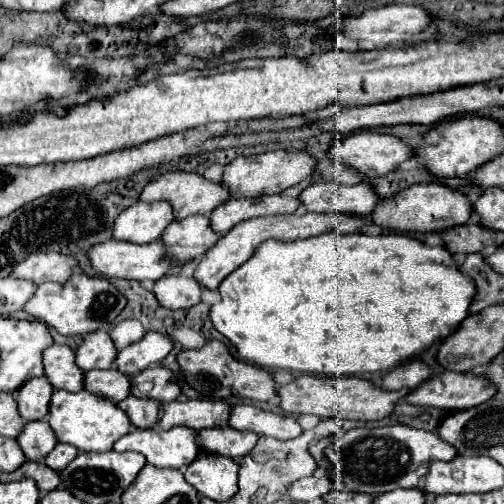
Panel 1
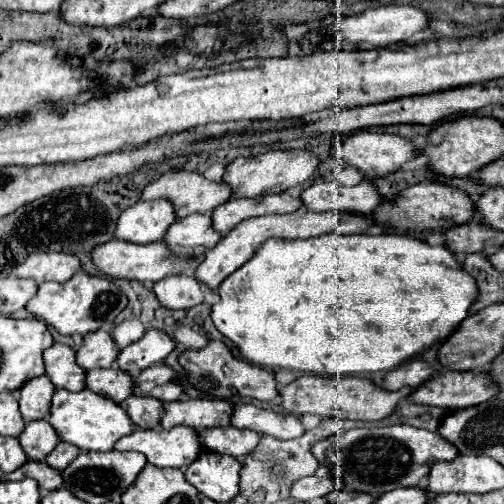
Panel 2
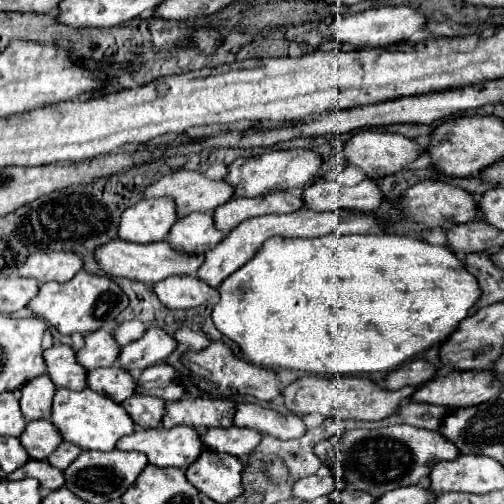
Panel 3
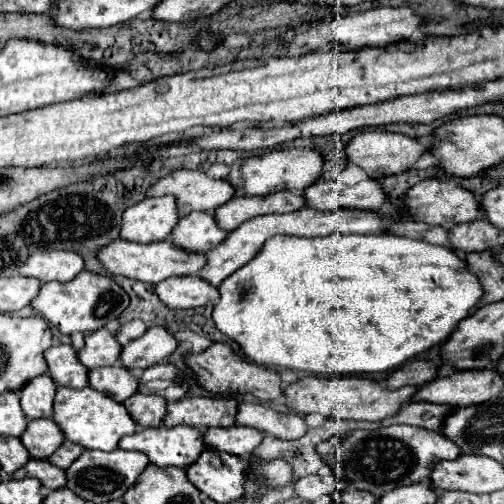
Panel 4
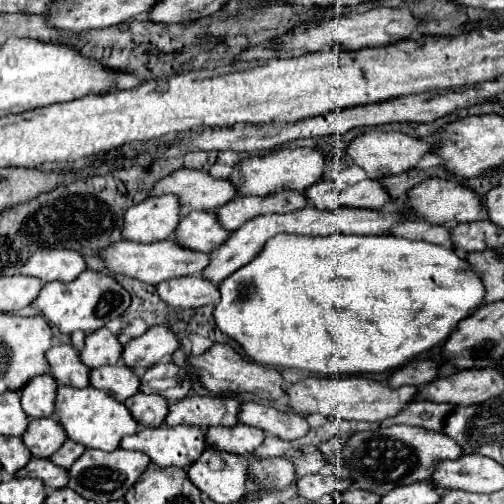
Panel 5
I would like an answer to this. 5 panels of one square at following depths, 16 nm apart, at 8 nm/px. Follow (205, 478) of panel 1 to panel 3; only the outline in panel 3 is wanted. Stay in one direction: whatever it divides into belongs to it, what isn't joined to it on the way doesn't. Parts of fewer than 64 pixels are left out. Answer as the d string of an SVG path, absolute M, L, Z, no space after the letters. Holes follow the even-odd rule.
M204 450L200 458L188 466L186 480L204 496L216 502L228 502L242 492L240 468L244 468L242 460Z

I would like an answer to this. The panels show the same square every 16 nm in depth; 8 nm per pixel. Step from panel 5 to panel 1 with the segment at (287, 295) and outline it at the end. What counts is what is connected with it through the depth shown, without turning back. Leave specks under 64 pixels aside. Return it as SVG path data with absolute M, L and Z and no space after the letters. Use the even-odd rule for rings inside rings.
M324 232L296 242L266 240L250 260L222 280L222 302L210 308L214 328L226 336L238 356L269 369L302 374L358 374L388 372L412 354L456 332L468 316L472 280L454 264L444 246L426 246L406 234L340 234Z

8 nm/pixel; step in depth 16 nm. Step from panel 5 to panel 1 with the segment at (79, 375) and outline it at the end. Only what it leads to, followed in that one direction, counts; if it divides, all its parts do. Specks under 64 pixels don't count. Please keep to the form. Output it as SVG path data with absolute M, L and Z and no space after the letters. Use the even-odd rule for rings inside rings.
M52 344L42 352L44 374L56 390L80 392L84 388L84 372L76 368L74 352L68 346Z

